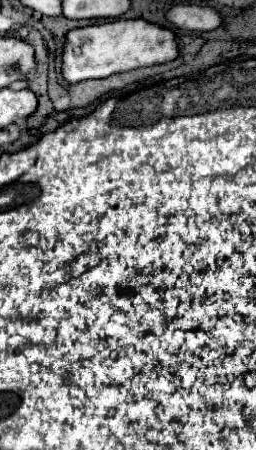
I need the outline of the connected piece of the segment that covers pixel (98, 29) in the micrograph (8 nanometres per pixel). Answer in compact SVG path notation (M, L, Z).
M118 19L118 21L72 29L66 35L66 45L62 55L62 75L68 83L104 79L122 71L170 63L178 59L178 53L180 53L180 45L174 31L150 23L146 19Z

